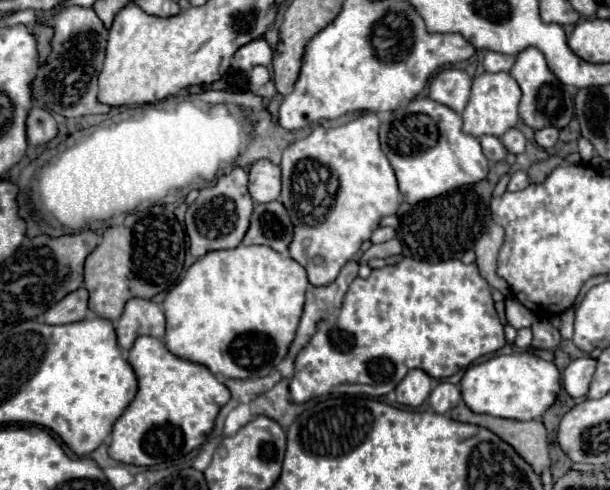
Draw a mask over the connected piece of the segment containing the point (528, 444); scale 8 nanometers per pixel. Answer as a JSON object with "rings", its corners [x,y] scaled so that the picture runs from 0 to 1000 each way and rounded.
{"rings":[[[761,822],[748,827],[748,835],[738,835],[734,847],[748,859],[803,876],[807,884],[823,892],[830,904],[836,904],[875,953],[879,965],[889,965],[892,957],[902,953],[895,871],[885,855],[839,859],[839,855],[820,855],[807,847],[784,847],[784,843],[774,843],[774,835],[767,835]]]}

